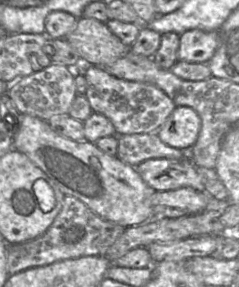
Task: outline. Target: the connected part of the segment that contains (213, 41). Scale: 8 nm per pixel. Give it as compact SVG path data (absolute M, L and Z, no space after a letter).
M192 29L180 35L177 61L208 63L220 44L219 30Z

